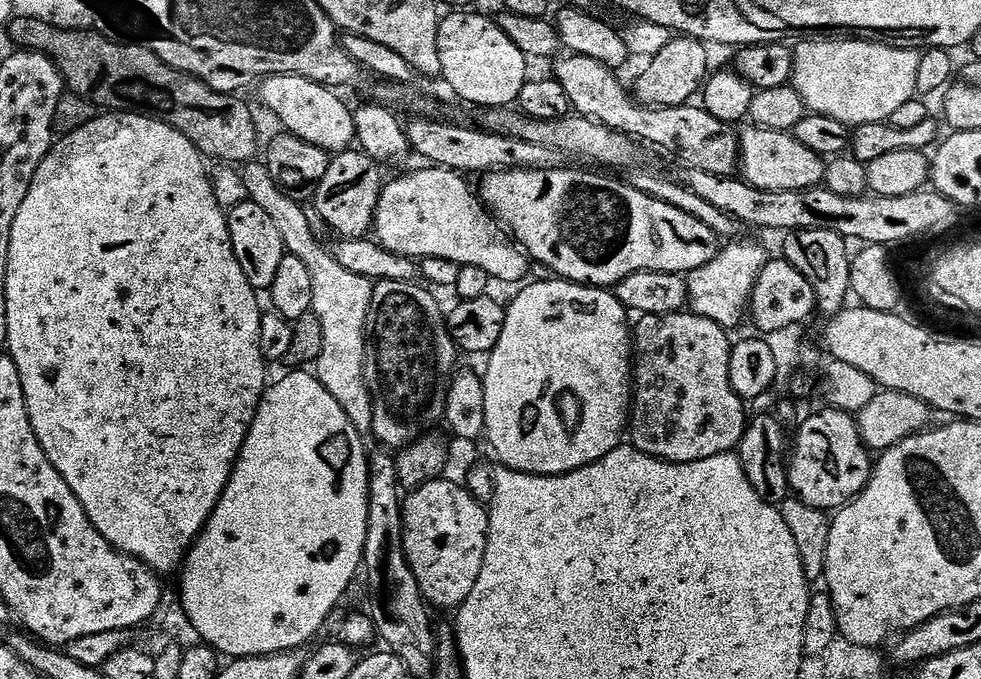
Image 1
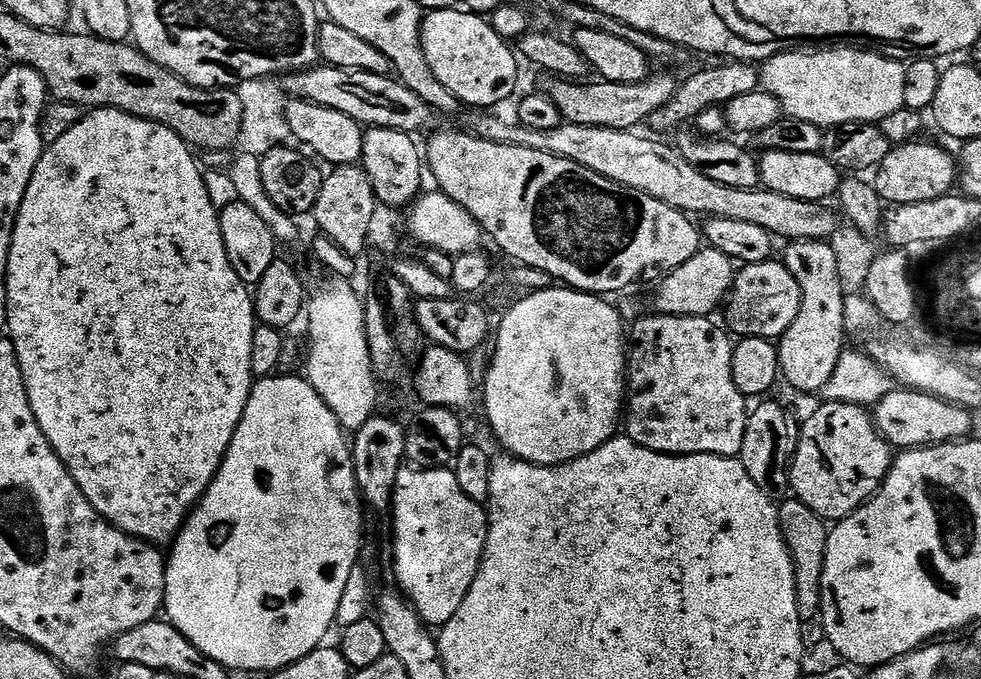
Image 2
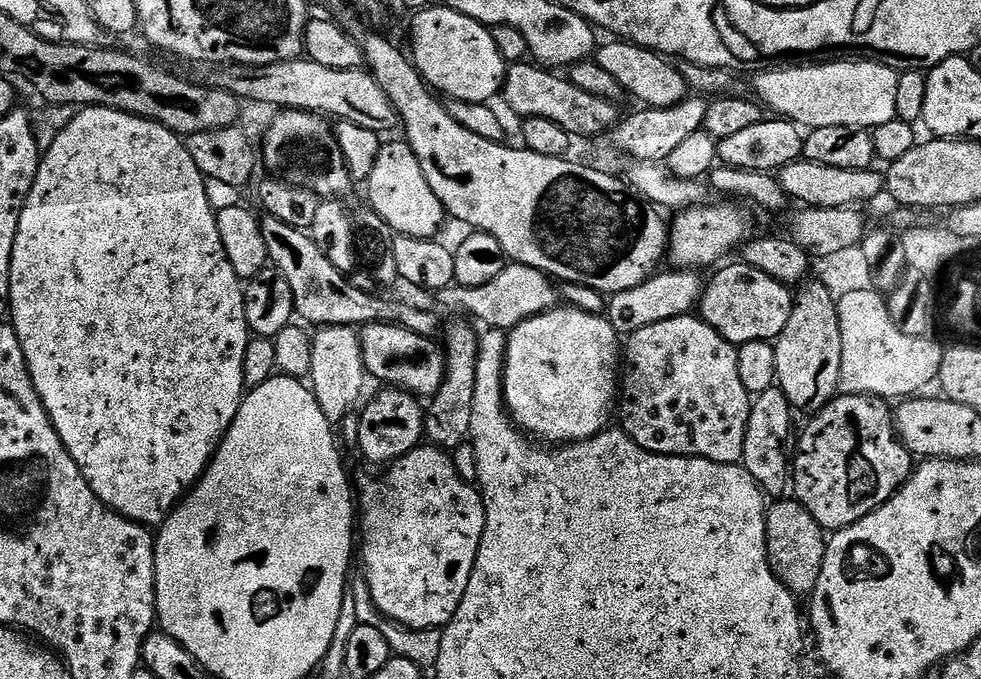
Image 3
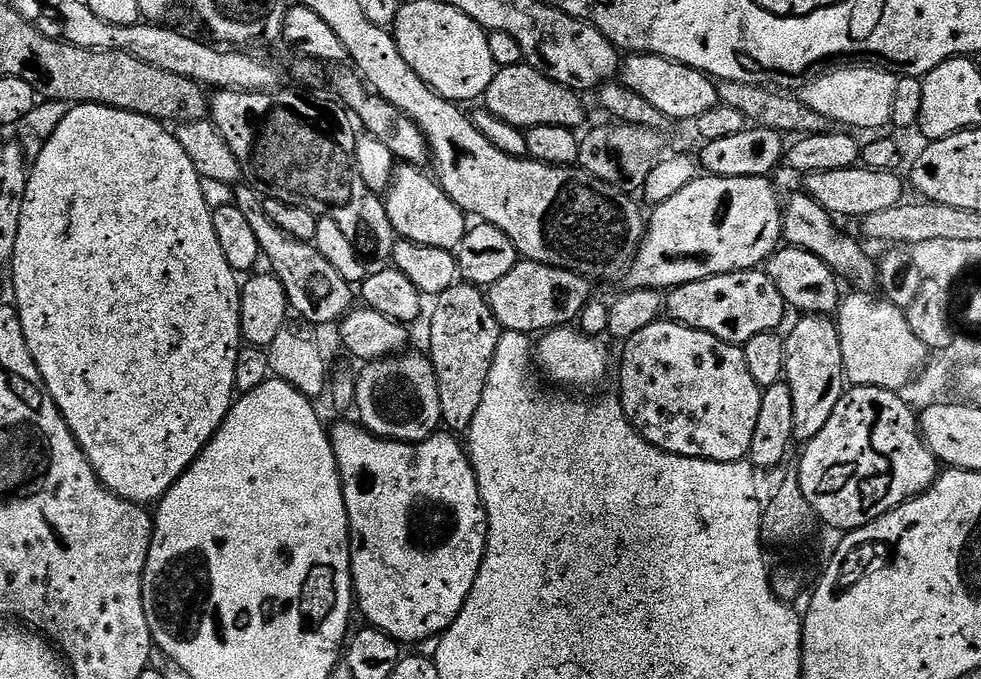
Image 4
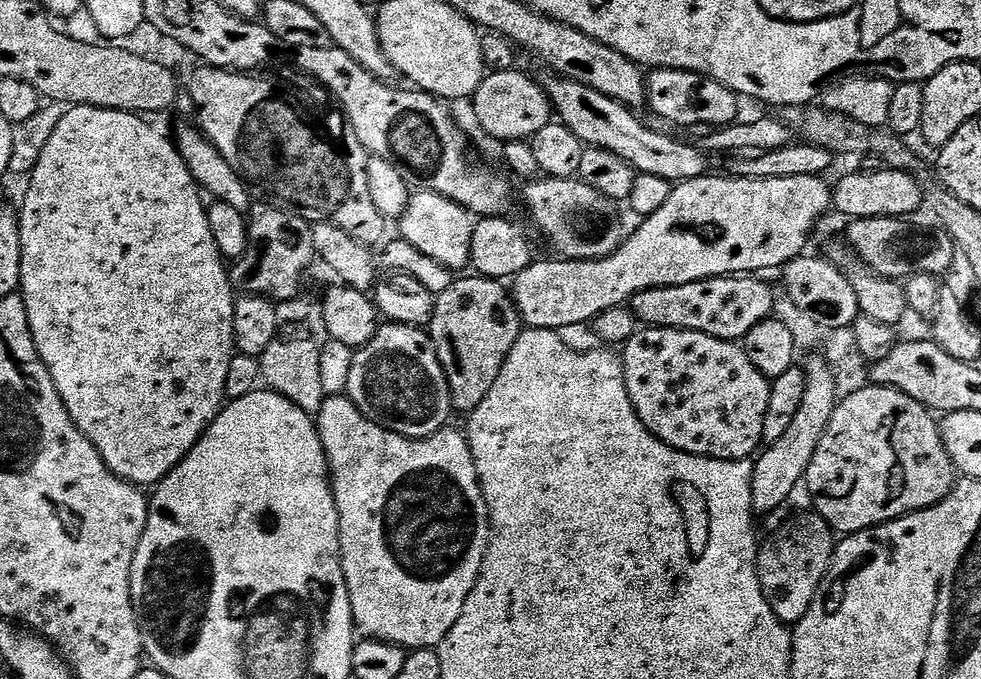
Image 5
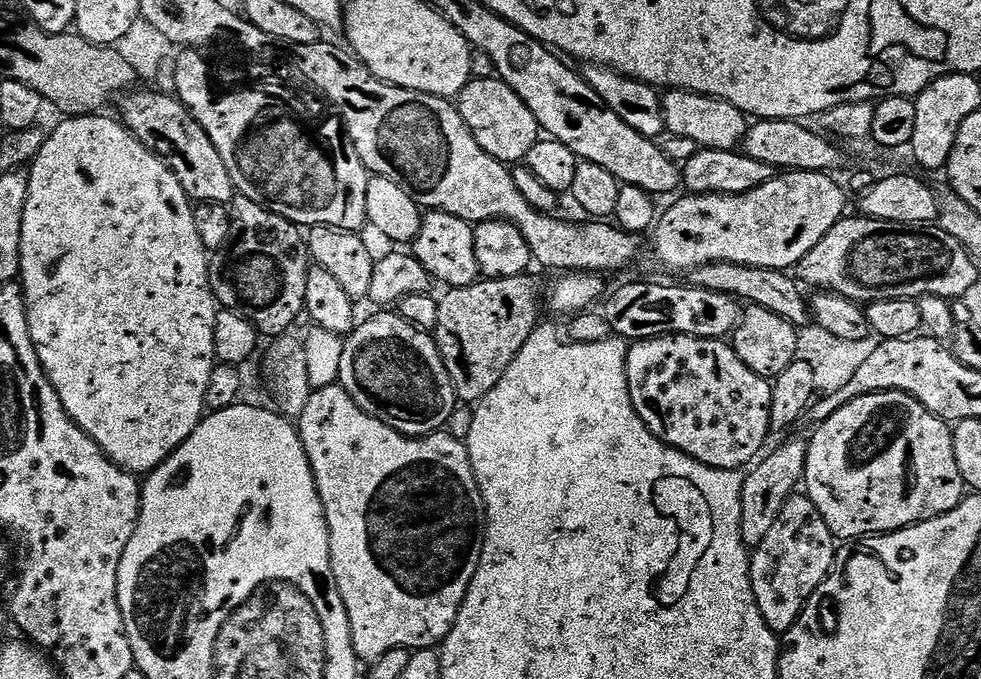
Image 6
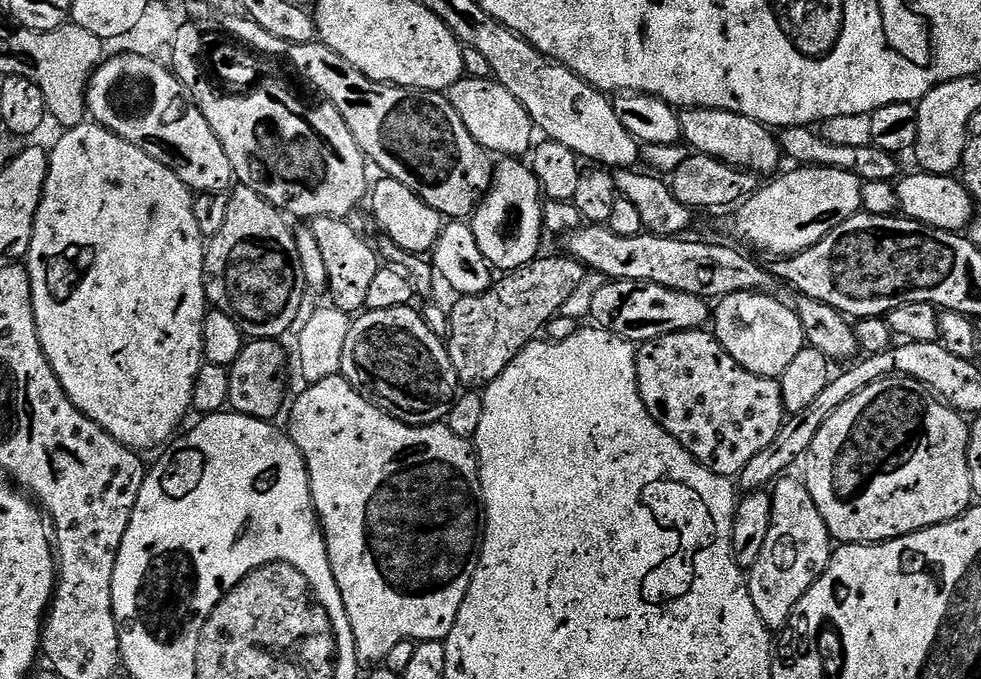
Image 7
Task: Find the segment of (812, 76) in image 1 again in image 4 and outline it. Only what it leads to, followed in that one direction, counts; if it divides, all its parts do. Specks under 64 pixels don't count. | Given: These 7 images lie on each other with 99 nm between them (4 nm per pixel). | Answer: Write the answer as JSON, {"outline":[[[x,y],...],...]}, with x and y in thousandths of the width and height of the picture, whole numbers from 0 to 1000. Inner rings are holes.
{"outline":[[[856,97],[841,105],[840,112],[828,118],[813,137],[817,152],[840,171],[849,184],[873,189],[905,189],[909,181],[907,166],[911,152],[911,137],[916,112],[898,100],[884,97]],[[865,183],[865,184],[864,184]]]}

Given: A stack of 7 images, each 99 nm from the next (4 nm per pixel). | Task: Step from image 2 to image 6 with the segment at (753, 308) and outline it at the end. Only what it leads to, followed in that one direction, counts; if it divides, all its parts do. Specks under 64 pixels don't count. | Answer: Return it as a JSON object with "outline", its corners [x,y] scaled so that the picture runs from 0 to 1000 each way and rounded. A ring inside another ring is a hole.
{"outline":[[[652,412],[649,418],[634,420],[624,437],[621,434],[615,443],[617,448],[614,451],[614,461],[623,477],[623,487],[641,504],[662,501],[668,495],[710,495],[721,501],[738,501],[745,496],[756,464],[755,443],[742,432],[694,418],[660,418],[659,414]]]}

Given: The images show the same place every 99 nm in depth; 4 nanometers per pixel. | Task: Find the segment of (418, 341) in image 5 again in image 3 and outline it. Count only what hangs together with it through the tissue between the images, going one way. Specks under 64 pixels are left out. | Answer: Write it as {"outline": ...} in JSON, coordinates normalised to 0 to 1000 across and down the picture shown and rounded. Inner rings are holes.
{"outline":[[[399,568],[390,573],[375,596],[370,596],[371,608],[367,613],[367,666],[379,683],[391,683],[390,686],[399,686],[399,683],[413,672],[418,663],[429,658],[430,649],[433,647],[433,596],[421,579],[414,577],[410,571],[402,571]]]}

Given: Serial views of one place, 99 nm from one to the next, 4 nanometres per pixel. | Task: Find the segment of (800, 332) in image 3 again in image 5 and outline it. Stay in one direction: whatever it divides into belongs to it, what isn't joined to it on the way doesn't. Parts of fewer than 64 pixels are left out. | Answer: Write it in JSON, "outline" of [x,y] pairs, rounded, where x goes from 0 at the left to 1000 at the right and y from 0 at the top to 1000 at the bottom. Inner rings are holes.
{"outline":[[[832,521],[827,529],[825,536],[819,538],[823,555],[822,577],[818,585],[818,598],[813,598],[813,610],[809,610],[809,622],[805,622],[801,639],[797,639],[793,651],[782,655],[770,673],[765,710],[768,756],[791,754],[806,733],[811,711],[823,703],[830,663],[834,663],[834,651],[838,651],[838,639],[842,639],[842,627],[846,627],[846,616],[854,594],[851,551],[840,524]]]}

